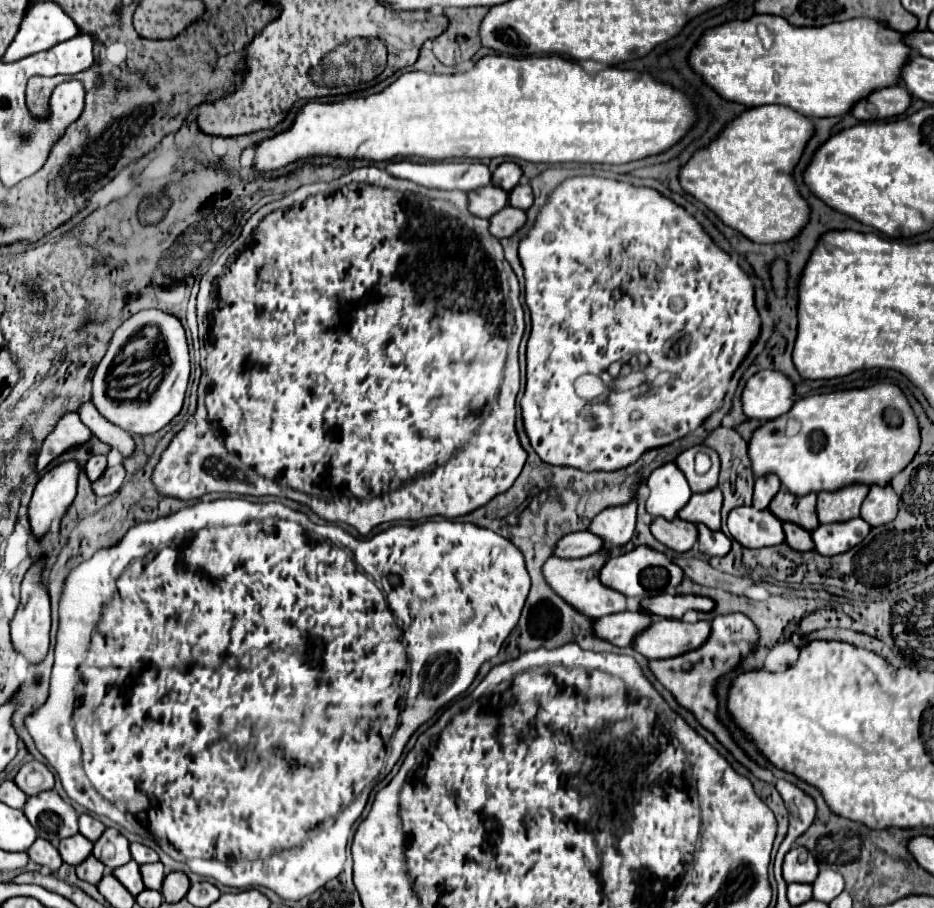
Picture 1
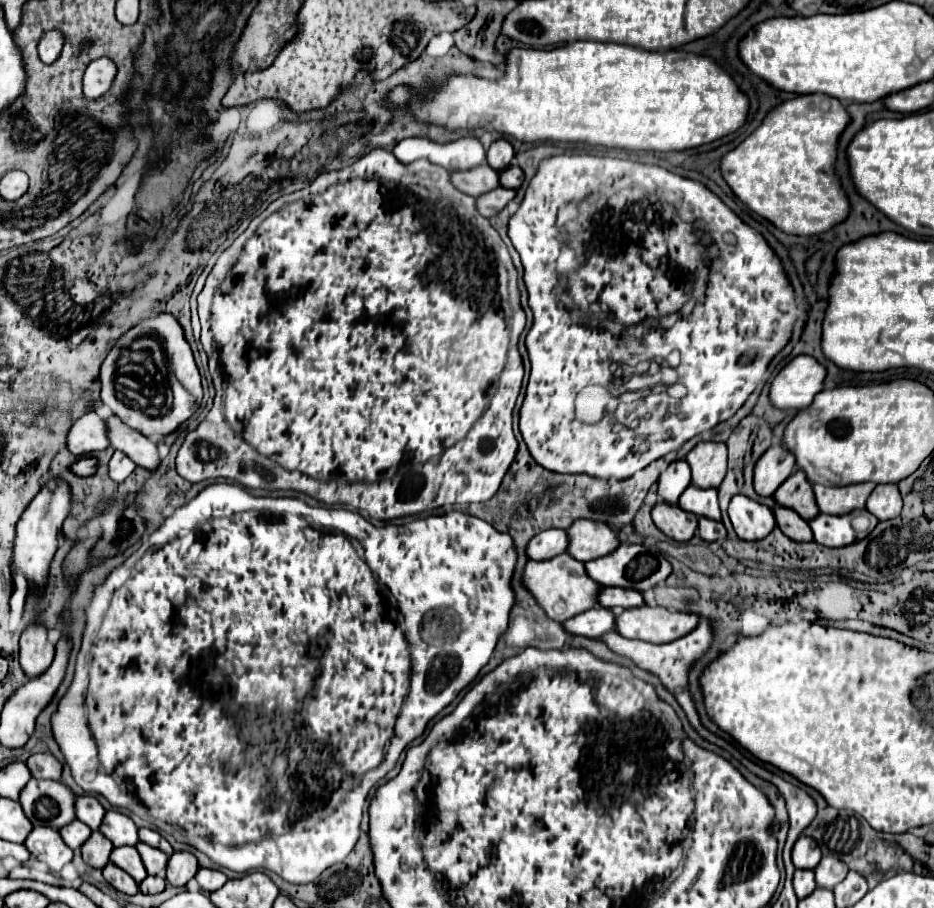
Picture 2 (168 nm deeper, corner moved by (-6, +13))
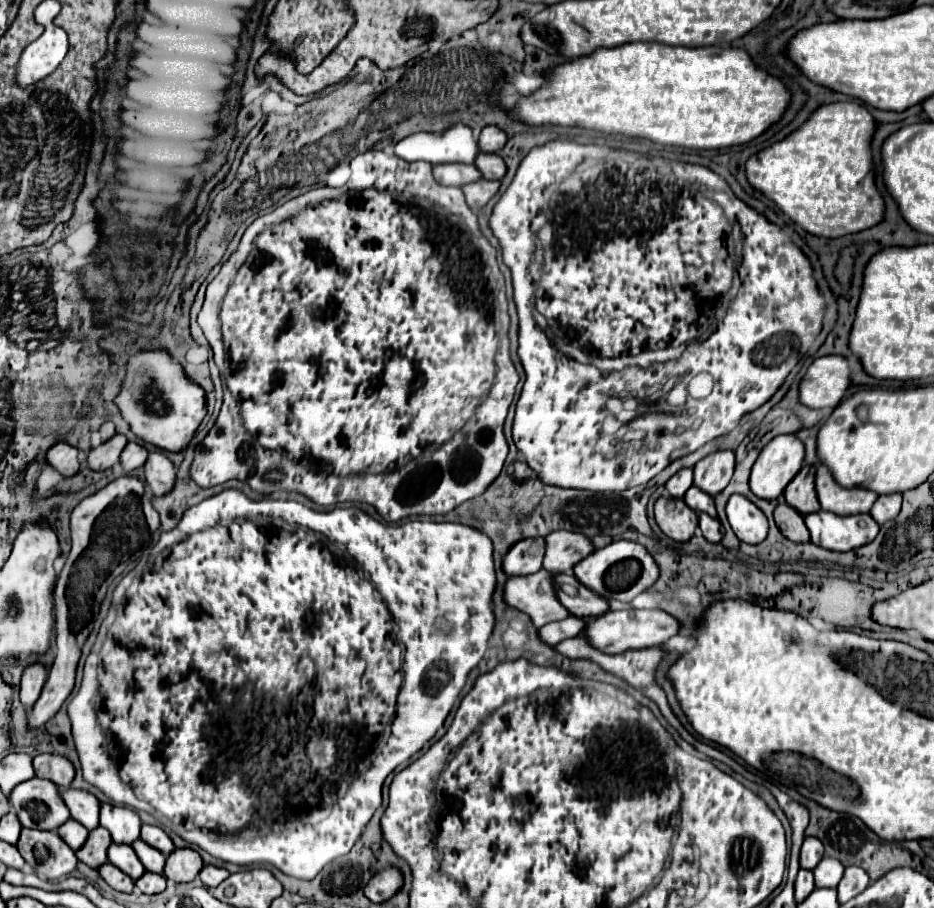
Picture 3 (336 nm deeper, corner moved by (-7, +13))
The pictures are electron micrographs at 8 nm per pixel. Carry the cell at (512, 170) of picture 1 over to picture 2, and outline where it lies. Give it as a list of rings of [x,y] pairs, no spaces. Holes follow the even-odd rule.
[[[505,139],[491,143],[491,147],[487,149],[487,163],[497,171],[507,169],[513,163],[513,159],[515,159],[515,149]]]

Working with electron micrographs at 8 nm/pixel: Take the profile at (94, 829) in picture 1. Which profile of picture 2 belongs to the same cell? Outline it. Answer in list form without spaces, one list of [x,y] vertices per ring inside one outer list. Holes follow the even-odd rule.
[[[91,795],[77,797],[75,809],[77,809],[77,819],[79,821],[89,825],[93,831],[99,829],[101,821],[103,821],[103,815],[105,815],[105,809],[103,809],[103,805],[95,797],[91,797]]]

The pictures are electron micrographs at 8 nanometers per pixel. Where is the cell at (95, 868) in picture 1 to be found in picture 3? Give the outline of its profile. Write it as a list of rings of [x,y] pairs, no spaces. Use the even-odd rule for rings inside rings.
[[[96,827],[90,831],[86,843],[76,851],[76,857],[88,867],[98,869],[102,863],[106,863],[106,851],[110,843],[112,843],[110,833],[104,827]]]

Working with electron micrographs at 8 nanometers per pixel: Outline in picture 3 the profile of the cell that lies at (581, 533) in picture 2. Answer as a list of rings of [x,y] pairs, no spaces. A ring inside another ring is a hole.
[[[556,531],[546,537],[548,553],[544,555],[542,567],[550,573],[570,573],[576,563],[586,559],[594,551],[588,537],[580,533]]]

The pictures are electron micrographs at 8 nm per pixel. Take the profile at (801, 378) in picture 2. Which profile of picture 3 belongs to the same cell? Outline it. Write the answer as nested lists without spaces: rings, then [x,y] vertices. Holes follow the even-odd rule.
[[[842,355],[816,359],[800,385],[800,401],[810,409],[836,409],[850,387],[850,365]]]

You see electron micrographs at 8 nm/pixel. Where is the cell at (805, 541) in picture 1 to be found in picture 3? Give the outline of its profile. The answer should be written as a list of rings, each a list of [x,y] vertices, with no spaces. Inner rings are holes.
[[[784,501],[778,503],[778,507],[774,509],[774,521],[776,521],[778,529],[782,531],[782,535],[788,537],[790,541],[796,541],[796,543],[810,541],[810,533],[804,527],[804,517],[788,503],[784,503]]]

